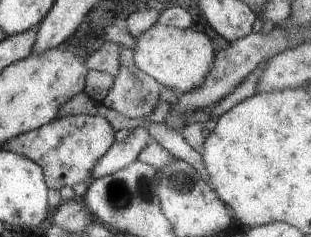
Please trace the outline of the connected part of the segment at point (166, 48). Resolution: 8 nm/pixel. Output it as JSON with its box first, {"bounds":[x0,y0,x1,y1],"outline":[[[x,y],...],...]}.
{"bounds":[134,23,215,95],"outline":[[[154,23],[150,29],[134,38],[136,47],[134,57],[136,65],[164,88],[178,92],[180,95],[198,89],[205,82],[215,64],[214,45],[209,36],[190,28],[180,29]]]}

